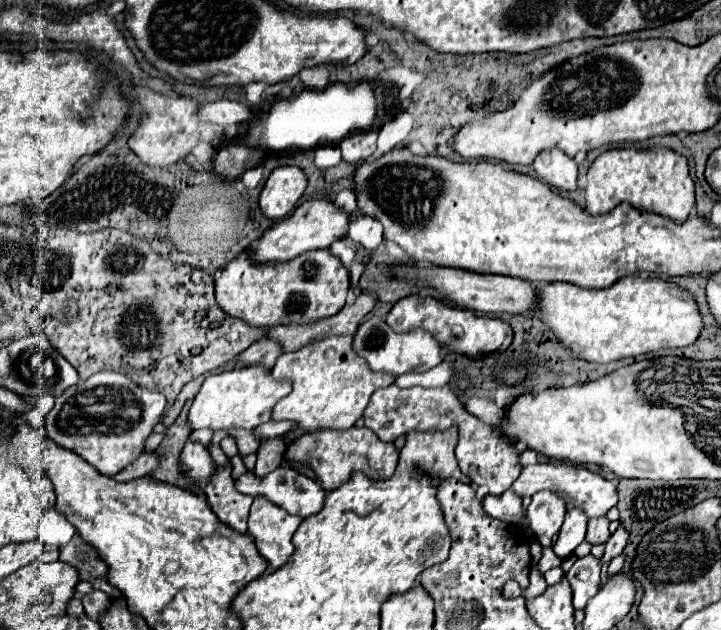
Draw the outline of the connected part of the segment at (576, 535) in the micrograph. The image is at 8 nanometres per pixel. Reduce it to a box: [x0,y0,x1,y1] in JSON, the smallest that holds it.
[552,508,588,558]

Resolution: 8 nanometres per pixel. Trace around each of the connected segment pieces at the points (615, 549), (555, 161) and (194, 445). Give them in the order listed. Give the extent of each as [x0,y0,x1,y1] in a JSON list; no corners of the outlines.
[[600,526,628,562],[532,148,578,192],[180,440,216,482]]

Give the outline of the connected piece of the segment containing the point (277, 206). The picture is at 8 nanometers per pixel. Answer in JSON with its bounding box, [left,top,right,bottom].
[260,166,308,220]

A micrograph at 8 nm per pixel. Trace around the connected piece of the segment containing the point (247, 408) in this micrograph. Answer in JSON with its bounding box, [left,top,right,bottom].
[188,366,290,430]

